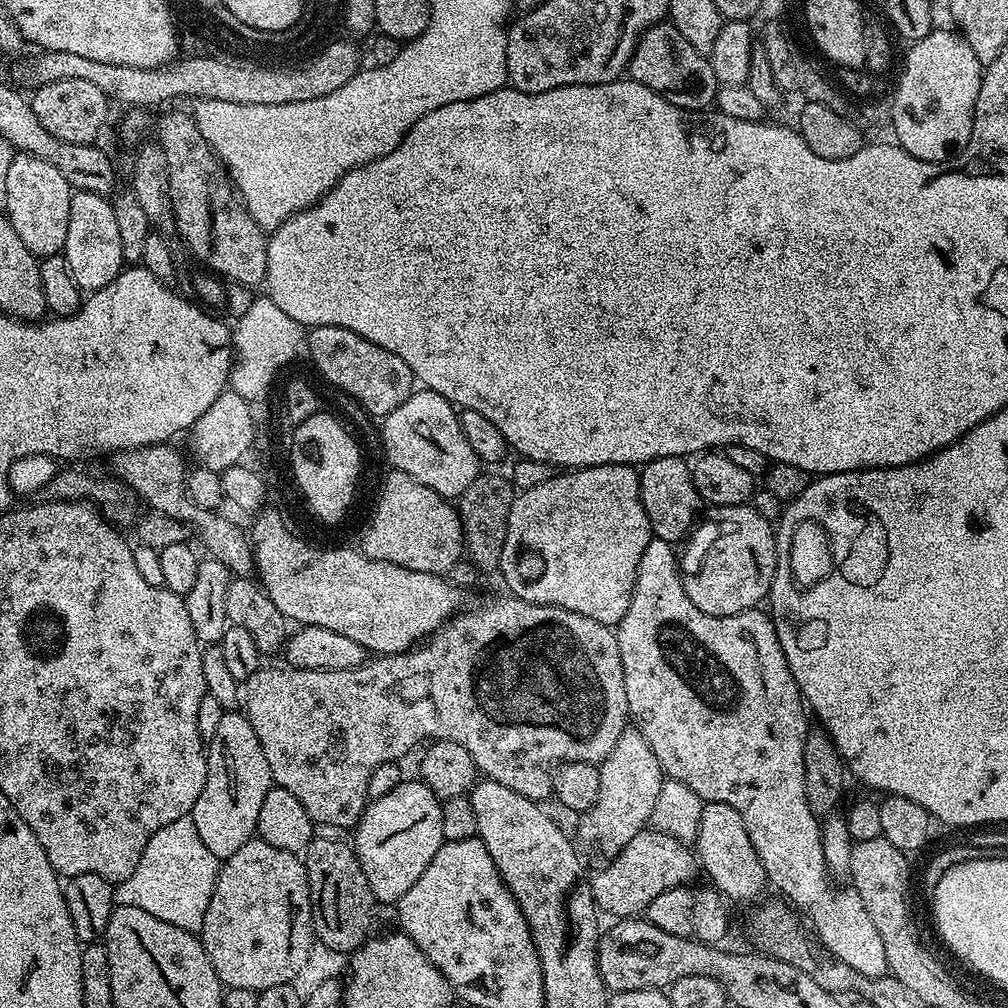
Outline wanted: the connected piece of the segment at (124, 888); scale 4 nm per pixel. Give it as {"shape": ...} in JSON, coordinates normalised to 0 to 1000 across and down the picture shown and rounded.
{"shape":[[[189,809],[182,810],[177,815],[169,815],[169,819],[161,819],[161,823],[145,835],[145,843],[141,843],[141,851],[137,851],[137,859],[133,859],[133,867],[114,878],[114,896],[137,899],[137,903],[145,903],[153,907],[153,911],[161,911],[161,915],[197,926],[204,911],[204,899],[208,899],[212,887],[218,858],[219,854],[200,839],[200,830]]]}

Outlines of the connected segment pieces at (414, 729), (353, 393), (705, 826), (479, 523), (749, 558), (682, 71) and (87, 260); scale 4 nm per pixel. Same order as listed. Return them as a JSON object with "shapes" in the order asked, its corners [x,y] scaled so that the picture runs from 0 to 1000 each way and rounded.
{"shapes":[[[[507,589],[499,590],[492,591],[489,595],[478,596],[473,603],[464,603],[461,607],[460,604],[453,606],[452,610],[436,627],[429,628],[412,643],[390,651],[374,650],[358,659],[356,663],[308,665],[289,661],[281,661],[282,663],[259,661],[244,676],[244,689],[240,694],[240,702],[248,720],[252,720],[252,728],[256,728],[256,736],[260,736],[260,748],[264,748],[264,757],[268,760],[271,779],[288,784],[288,788],[292,788],[292,792],[300,796],[304,808],[314,818],[326,817],[329,821],[349,823],[352,822],[358,808],[361,807],[361,802],[367,796],[365,789],[367,768],[371,768],[371,764],[375,764],[375,760],[380,758],[400,755],[400,750],[412,738],[420,739],[428,734],[454,736],[462,740],[462,744],[466,744],[466,752],[470,752],[473,763],[483,773],[498,776],[498,780],[506,780],[506,784],[533,796],[540,796],[543,790],[549,789],[550,763],[553,760],[565,754],[590,759],[601,754],[605,746],[609,744],[609,740],[613,740],[613,732],[625,718],[621,681],[617,669],[617,653],[613,649],[610,626],[604,620],[589,617],[589,613],[581,613],[565,605],[558,605],[541,599],[527,599]]],[[[339,323],[309,326],[304,333],[304,349],[310,352],[311,363],[335,388],[354,397],[367,412],[374,415],[385,413],[410,391],[411,374],[407,363],[403,363],[395,351],[387,351],[387,347],[371,343],[371,339],[351,331],[351,327],[343,327]]],[[[699,797],[688,834],[693,860],[703,869],[705,880],[726,893],[746,893],[754,889],[762,877],[762,868],[752,851],[752,843],[744,836],[744,827],[736,819],[736,808],[728,800]]],[[[477,470],[462,482],[462,486],[454,493],[454,507],[458,526],[460,527],[460,547],[477,568],[495,564],[498,554],[498,542],[502,542],[506,502],[510,495],[510,481],[503,471],[483,472]]],[[[745,502],[719,504],[714,516],[688,523],[673,556],[681,593],[705,611],[727,611],[757,600],[766,586],[770,564],[770,524]]],[[[656,22],[640,30],[631,43],[629,54],[621,68],[622,74],[637,85],[645,85],[661,101],[686,111],[702,109],[707,106],[712,82],[708,69],[705,68],[703,57],[688,50],[666,22]]],[[[72,189],[69,200],[69,224],[62,253],[65,256],[69,272],[80,291],[90,292],[109,284],[113,276],[123,269],[125,259],[121,252],[121,236],[117,232],[117,219],[113,216],[111,198],[106,193]]]]}

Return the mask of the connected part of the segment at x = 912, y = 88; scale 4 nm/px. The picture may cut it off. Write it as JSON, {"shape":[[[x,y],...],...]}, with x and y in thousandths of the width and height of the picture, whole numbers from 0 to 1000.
{"shape":[[[927,30],[919,38],[904,45],[897,60],[897,72],[887,87],[889,95],[889,126],[885,128],[888,138],[907,157],[935,163],[955,152],[964,141],[964,124],[968,121],[968,102],[972,88],[974,64],[966,56],[962,43],[951,31]]]}

